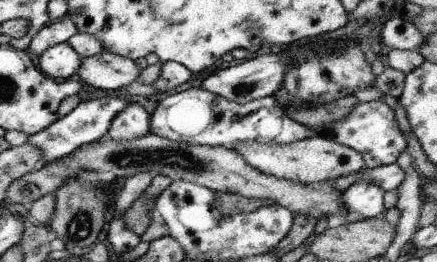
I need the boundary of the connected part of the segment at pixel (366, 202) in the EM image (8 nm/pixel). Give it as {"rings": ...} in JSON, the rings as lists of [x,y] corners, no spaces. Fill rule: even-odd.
{"rings":[[[358,180],[352,186],[348,186],[340,194],[340,200],[348,215],[347,221],[356,220],[356,218],[367,219],[380,214],[385,210],[382,202],[383,194],[384,190],[380,190],[376,184],[364,182],[364,180]]]}

